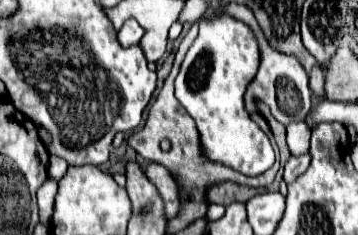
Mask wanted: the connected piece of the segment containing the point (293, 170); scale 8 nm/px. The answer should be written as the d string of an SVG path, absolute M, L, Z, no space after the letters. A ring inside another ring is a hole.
M306 153L306 155L300 155L300 157L290 157L288 159L288 163L286 163L286 183L290 183L290 181L294 181L298 175L302 175L306 169L308 169L308 165L310 165L310 155Z

